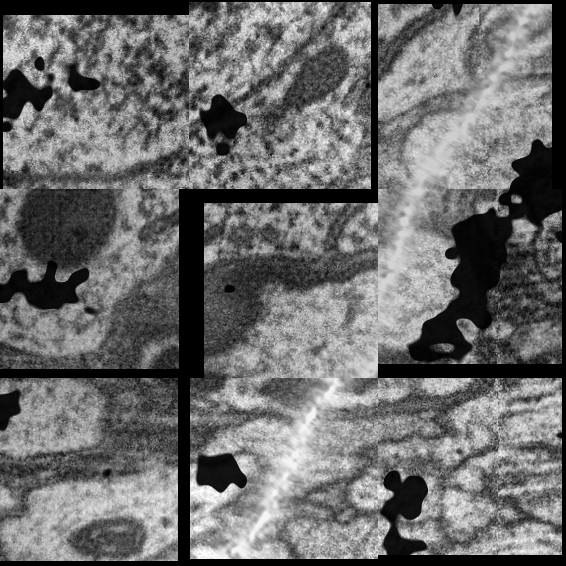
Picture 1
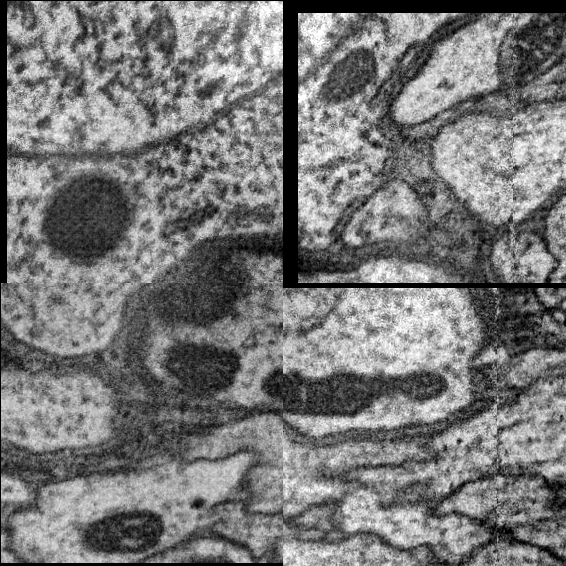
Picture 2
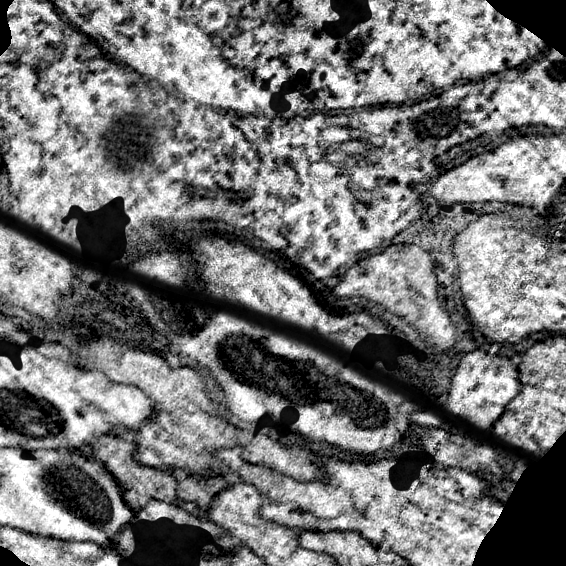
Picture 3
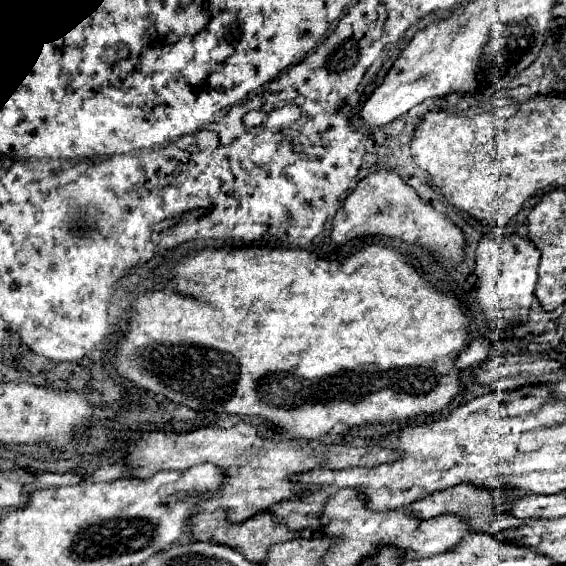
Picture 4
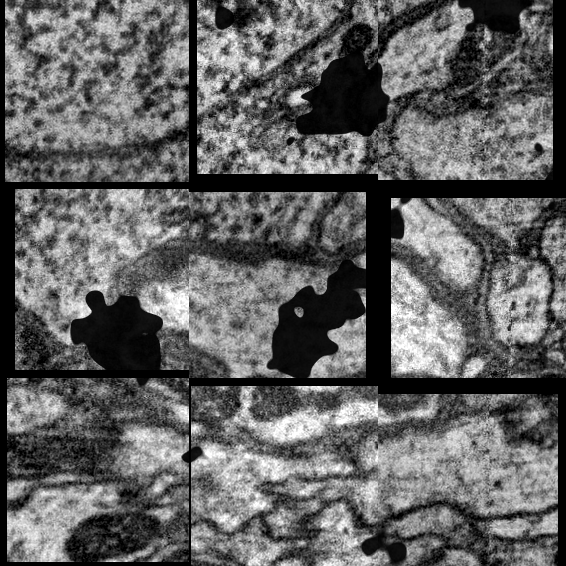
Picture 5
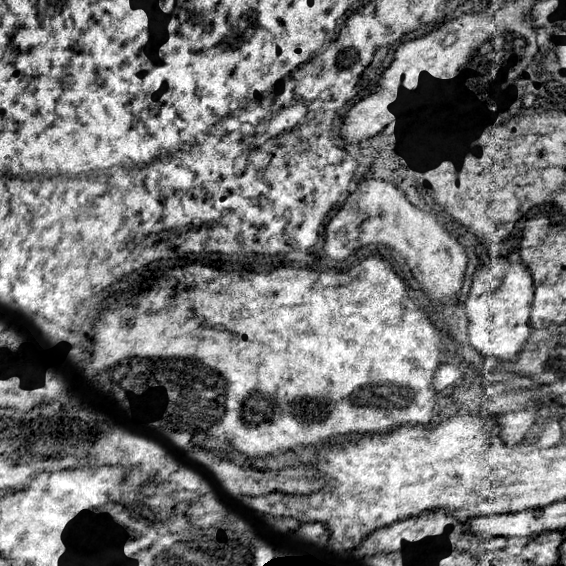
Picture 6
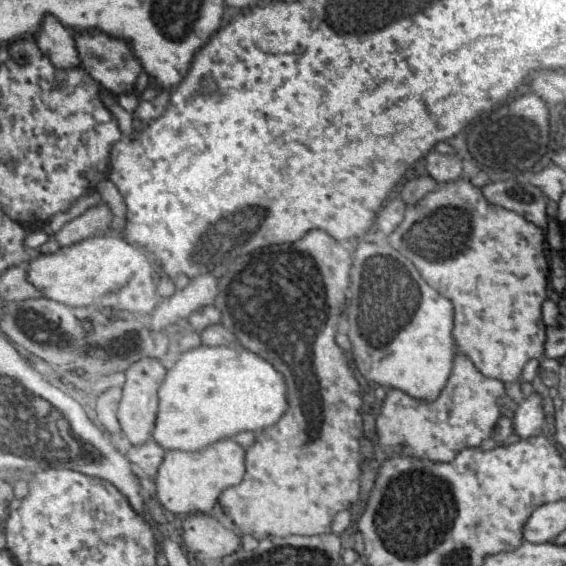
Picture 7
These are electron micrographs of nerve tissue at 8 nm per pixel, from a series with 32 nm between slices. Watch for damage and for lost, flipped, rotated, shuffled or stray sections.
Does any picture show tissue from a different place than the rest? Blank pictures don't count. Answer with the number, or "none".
7

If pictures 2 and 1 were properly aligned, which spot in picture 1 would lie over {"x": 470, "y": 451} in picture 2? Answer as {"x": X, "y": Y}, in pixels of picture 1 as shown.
{"x": 471, "y": 426}

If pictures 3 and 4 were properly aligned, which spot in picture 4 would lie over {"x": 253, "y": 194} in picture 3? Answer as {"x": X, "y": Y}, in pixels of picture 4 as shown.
{"x": 213, "y": 202}

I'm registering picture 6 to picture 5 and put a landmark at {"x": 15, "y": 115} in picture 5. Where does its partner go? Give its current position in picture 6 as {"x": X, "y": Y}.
{"x": 2, "y": 136}

